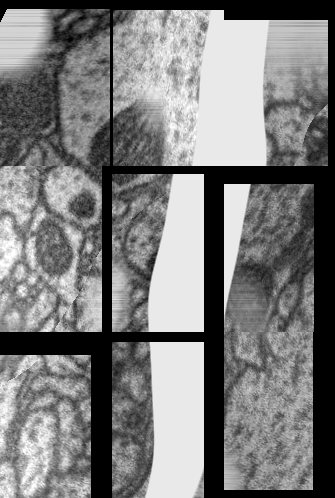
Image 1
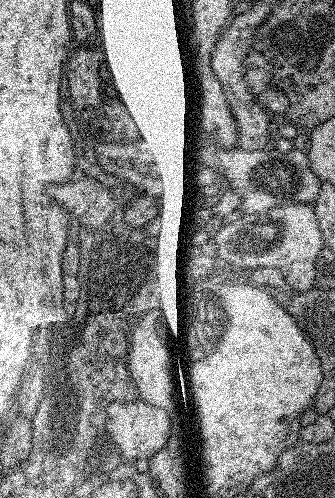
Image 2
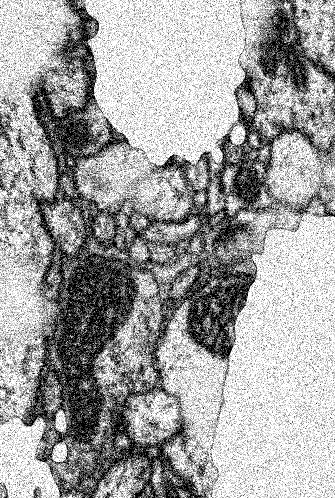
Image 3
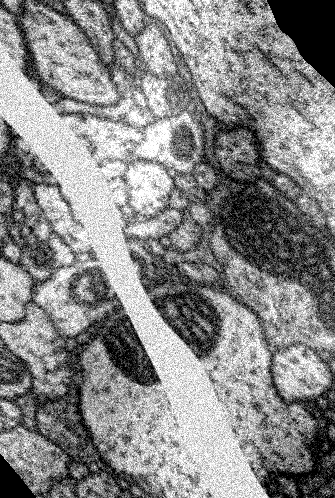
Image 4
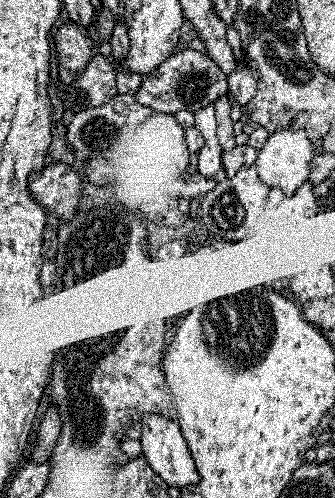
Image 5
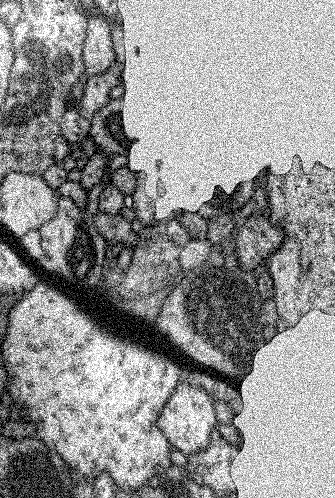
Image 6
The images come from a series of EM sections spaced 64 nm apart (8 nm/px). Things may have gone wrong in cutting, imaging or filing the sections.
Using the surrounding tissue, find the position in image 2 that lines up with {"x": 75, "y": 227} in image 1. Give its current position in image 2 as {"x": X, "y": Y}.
{"x": 257, "y": 215}

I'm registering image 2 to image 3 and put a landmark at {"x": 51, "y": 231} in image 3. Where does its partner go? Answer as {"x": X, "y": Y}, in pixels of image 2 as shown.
{"x": 69, "y": 212}

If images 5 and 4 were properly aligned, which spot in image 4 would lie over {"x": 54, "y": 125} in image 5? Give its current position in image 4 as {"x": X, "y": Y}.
{"x": 200, "y": 104}

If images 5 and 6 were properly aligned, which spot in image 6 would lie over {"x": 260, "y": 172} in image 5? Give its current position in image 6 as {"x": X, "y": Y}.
{"x": 52, "y": 206}

